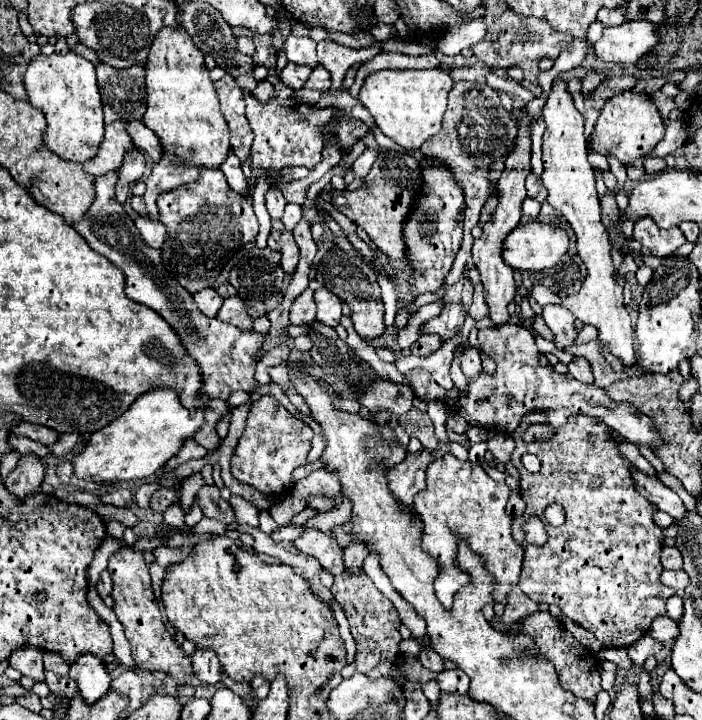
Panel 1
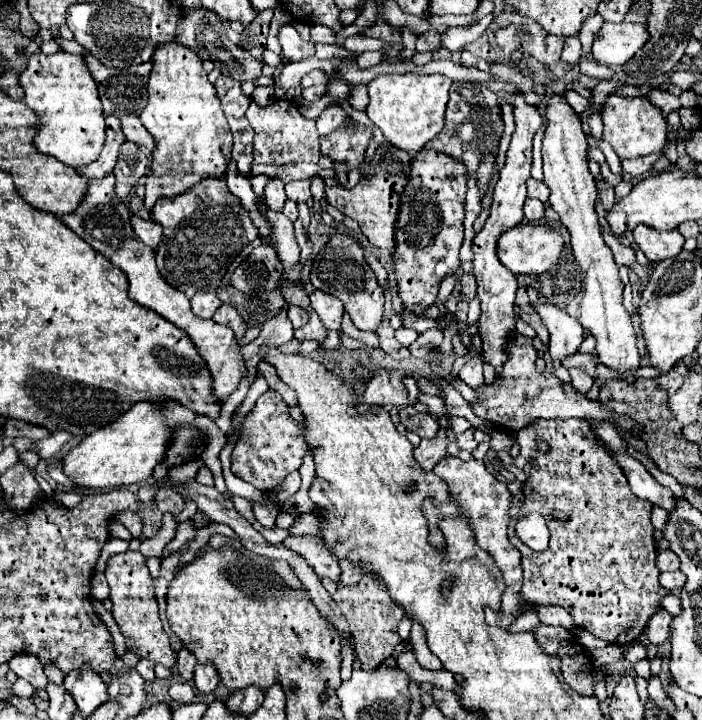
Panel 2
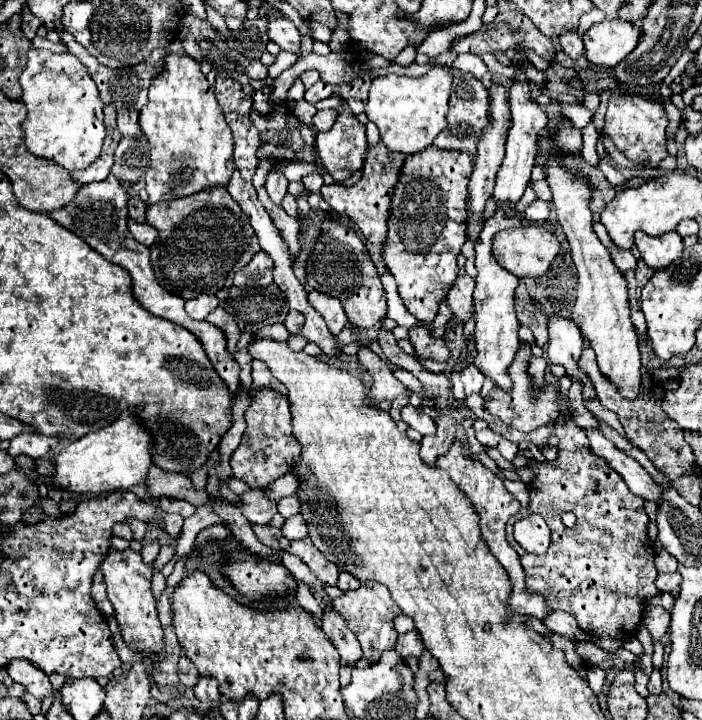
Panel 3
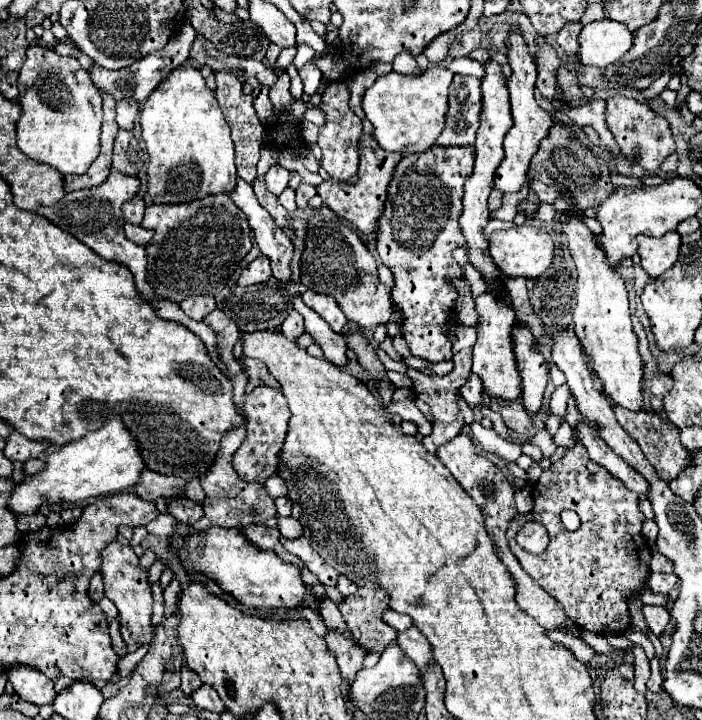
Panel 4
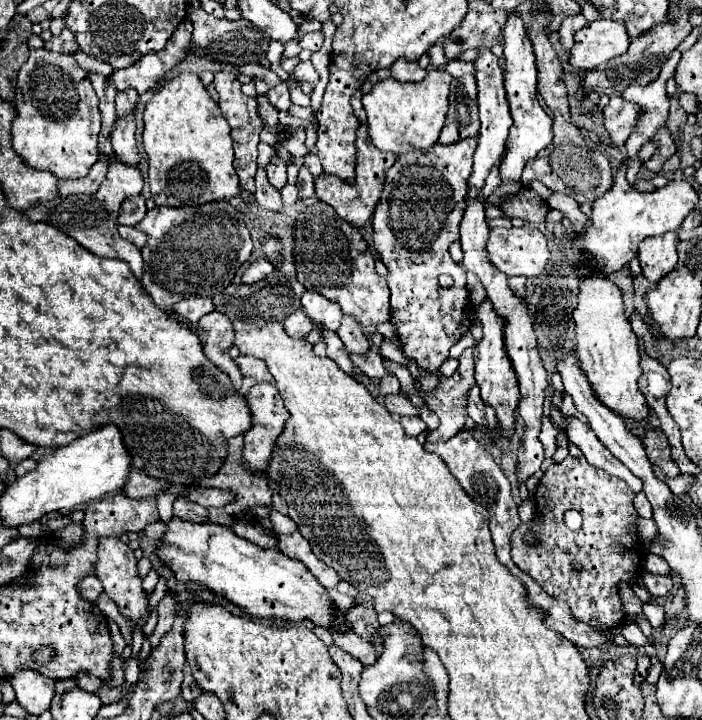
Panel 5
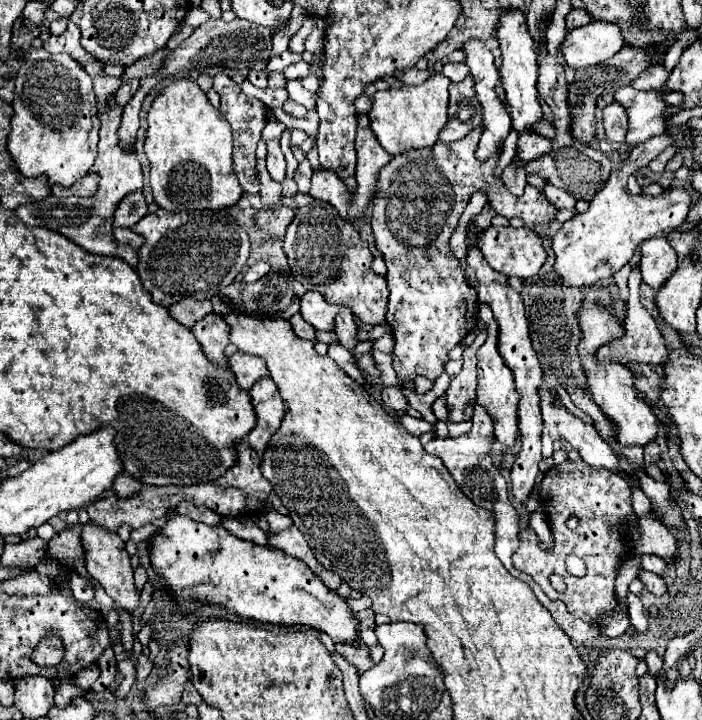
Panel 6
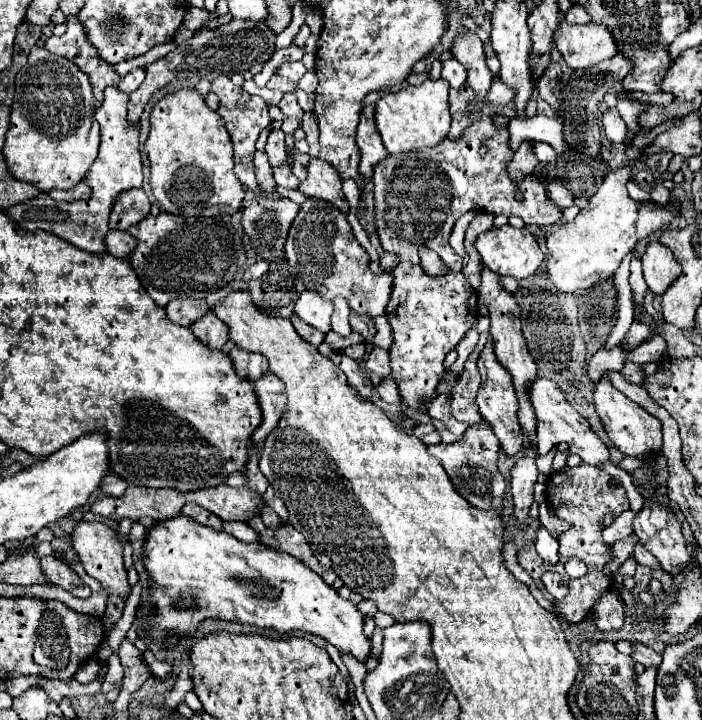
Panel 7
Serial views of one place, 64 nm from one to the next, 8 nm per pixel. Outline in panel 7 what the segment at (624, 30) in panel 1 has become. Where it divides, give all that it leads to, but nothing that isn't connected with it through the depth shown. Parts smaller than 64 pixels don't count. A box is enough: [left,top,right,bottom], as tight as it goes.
[554,20,618,70]

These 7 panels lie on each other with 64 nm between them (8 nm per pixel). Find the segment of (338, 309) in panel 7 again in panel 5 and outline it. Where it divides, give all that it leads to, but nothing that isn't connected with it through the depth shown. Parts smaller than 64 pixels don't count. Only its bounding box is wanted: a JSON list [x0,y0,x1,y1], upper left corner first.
[336,316,370,354]

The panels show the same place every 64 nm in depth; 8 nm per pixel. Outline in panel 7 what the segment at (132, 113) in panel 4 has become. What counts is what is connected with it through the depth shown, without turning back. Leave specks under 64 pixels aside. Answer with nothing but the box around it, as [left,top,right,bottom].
[118,68,146,94]

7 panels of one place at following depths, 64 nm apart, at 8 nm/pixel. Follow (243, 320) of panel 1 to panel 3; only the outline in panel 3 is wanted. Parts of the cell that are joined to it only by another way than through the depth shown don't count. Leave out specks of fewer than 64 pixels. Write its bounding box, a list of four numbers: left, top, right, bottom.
[206,308,240,354]

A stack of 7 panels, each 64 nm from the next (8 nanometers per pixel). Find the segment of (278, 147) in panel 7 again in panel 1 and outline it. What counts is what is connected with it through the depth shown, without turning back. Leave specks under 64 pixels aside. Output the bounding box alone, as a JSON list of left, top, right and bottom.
[266,186,286,220]

